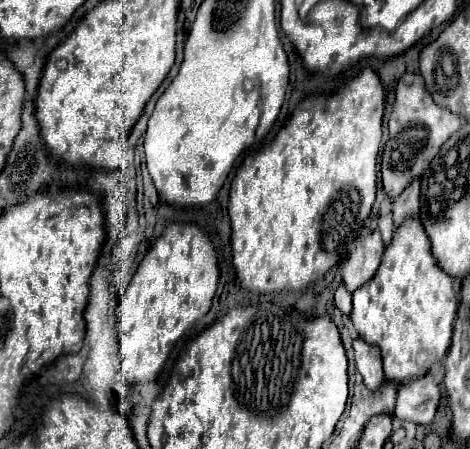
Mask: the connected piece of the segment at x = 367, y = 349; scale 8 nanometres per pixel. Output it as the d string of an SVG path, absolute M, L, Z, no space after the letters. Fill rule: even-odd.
M357 338L353 342L353 350L355 350L355 364L359 374L365 380L365 386L375 392L379 390L379 386L383 384L385 376L383 376L383 368L381 368L381 352L375 344L367 344L363 338Z

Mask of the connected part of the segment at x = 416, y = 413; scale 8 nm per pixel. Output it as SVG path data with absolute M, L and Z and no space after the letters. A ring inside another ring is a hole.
M425 374L399 388L393 416L399 420L411 420L415 424L429 426L435 416L439 398L441 388L437 378L433 374Z

